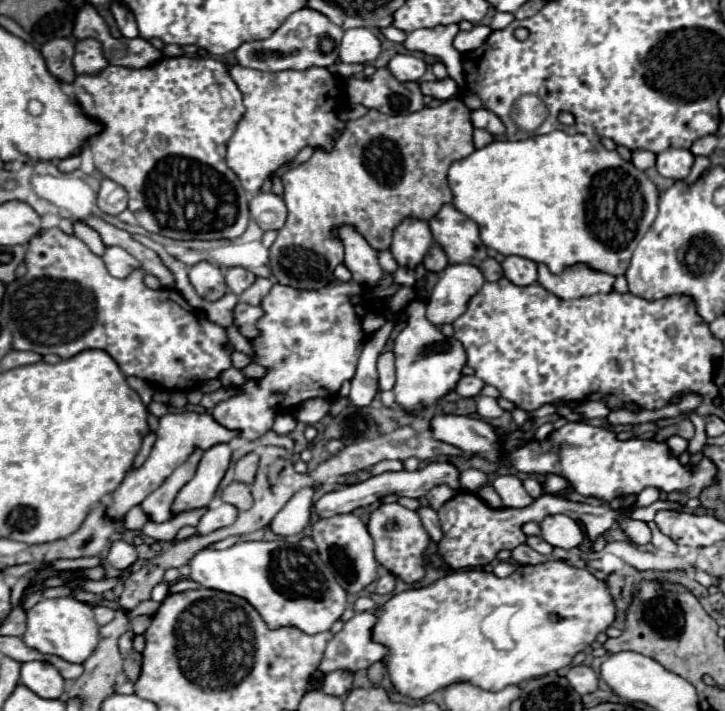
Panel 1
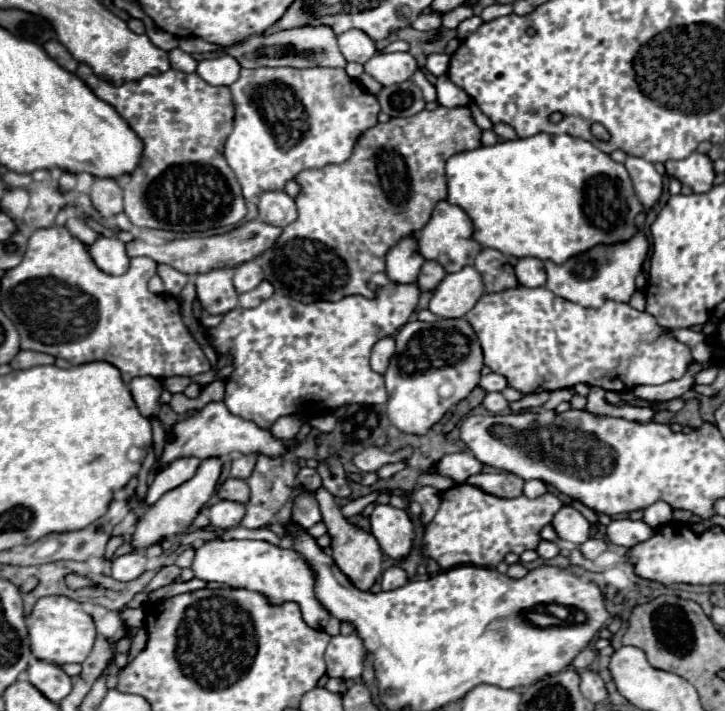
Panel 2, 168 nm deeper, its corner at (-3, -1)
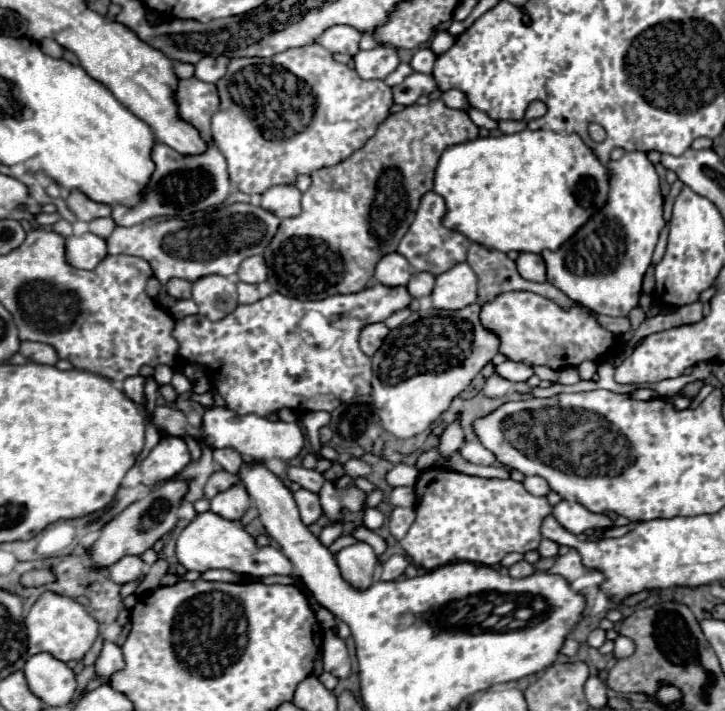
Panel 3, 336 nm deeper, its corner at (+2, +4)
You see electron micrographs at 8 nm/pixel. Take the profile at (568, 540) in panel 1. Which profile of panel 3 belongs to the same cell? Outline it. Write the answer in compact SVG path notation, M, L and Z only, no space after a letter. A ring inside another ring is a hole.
M560 501L558 505L554 505L552 515L556 517L556 521L568 529L574 535L584 533L586 529L606 529L612 527L612 521L604 514L590 513L588 509L584 509L578 503L570 503L570 501Z

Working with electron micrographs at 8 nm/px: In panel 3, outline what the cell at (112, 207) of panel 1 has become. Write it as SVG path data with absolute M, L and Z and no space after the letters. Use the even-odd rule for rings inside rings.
M72 191L68 197L68 207L70 211L80 219L80 221L92 221L96 217L110 217L112 207L106 203L96 203L82 191Z

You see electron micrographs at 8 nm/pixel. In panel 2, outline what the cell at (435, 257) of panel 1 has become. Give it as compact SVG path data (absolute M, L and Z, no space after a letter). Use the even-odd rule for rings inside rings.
M425 262L421 268L417 286L421 292L433 292L439 286L439 282L443 280L443 276L445 276L445 272L443 272L443 268L439 268L439 264Z

